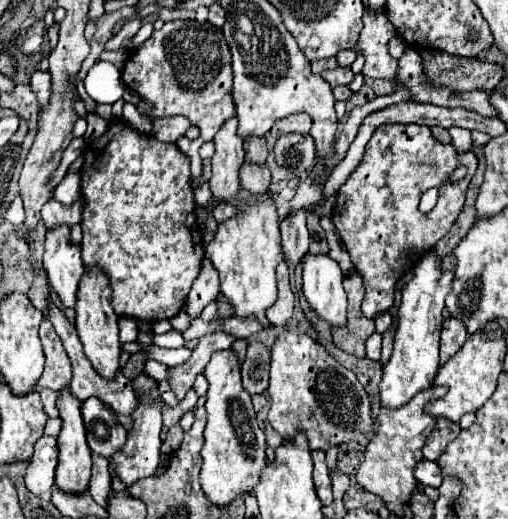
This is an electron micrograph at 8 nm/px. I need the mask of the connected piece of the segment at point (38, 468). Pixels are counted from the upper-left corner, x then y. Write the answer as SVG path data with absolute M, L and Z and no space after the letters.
M44 435L34 445L34 455L30 459L28 471L24 475L26 487L34 495L42 495L54 487L54 473L56 473L56 459L58 459L58 445L56 437Z

